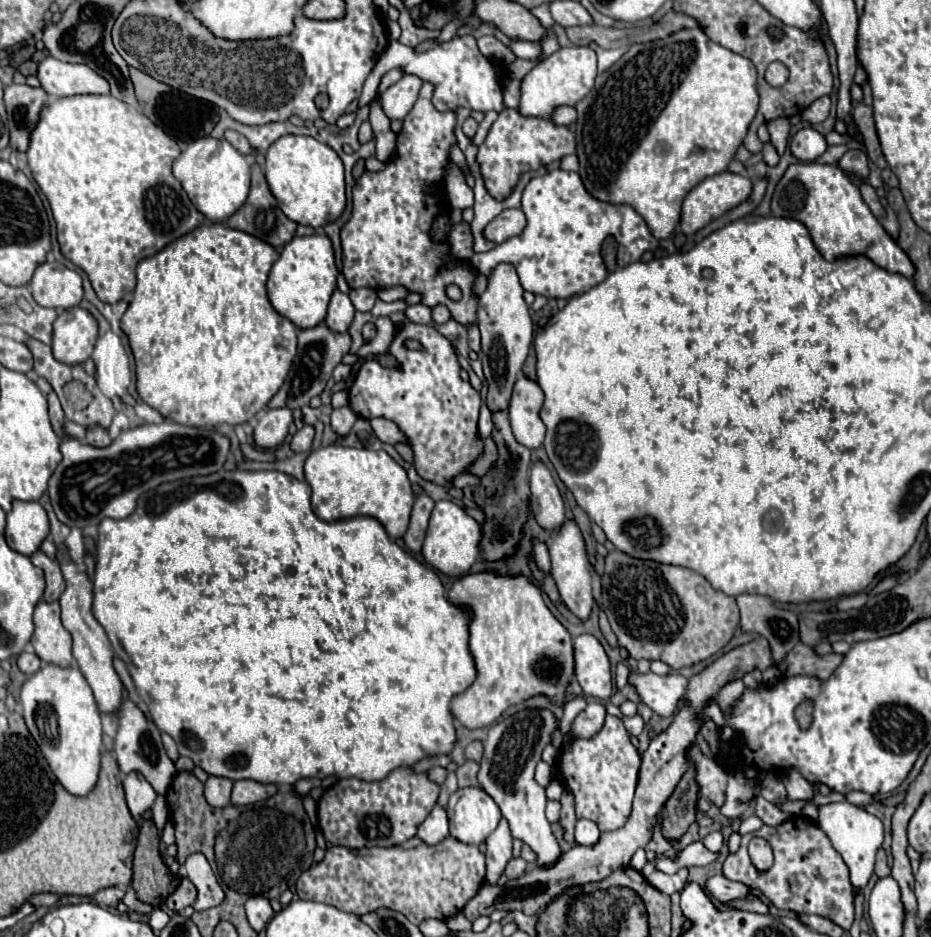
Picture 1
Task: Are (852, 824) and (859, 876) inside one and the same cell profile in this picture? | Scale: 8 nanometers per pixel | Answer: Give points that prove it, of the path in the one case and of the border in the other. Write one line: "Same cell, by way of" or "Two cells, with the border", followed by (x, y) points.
Same cell, by way of (866, 864)

